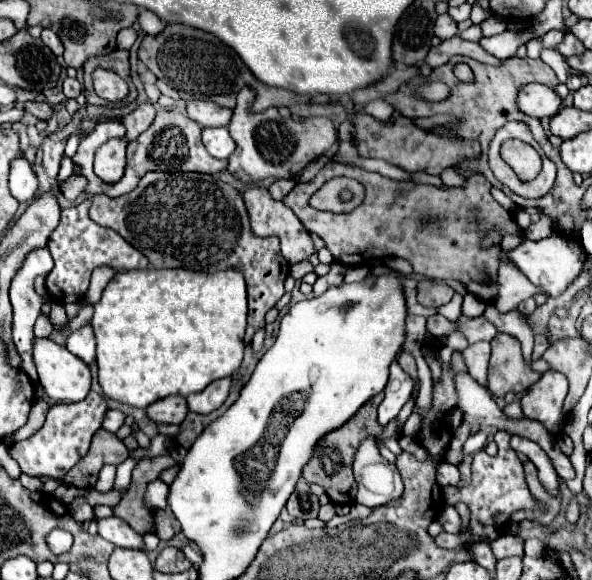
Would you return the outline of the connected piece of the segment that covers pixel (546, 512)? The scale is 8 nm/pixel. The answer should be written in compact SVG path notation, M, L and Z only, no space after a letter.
M527 460L525 462L525 476L527 476L527 484L531 488L531 496L539 502L539 510L519 510L511 516L511 522L521 522L521 520L531 520L531 522L541 522L541 524L549 524L551 520L555 520L557 512L561 510L559 498L551 498L545 488L539 484L537 480L537 468Z

